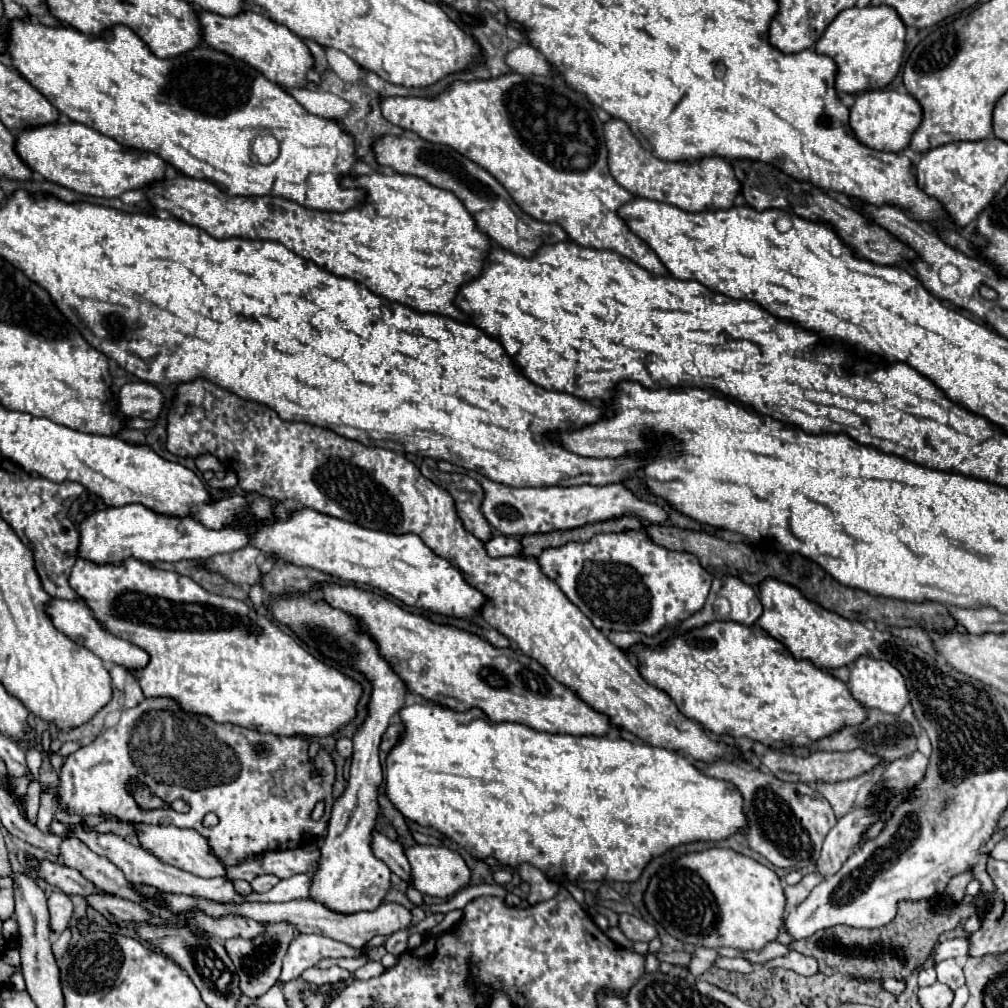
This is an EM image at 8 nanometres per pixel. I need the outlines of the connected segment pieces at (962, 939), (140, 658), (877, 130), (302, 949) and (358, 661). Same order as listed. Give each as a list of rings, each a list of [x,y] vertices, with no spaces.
[[[970,934],[944,940],[942,944],[936,946],[934,960],[936,962],[942,962],[946,958],[962,958],[962,956],[968,956],[968,948],[970,948]]]
[[[50,598],[50,602],[46,604],[46,614],[50,616],[52,624],[66,634],[70,640],[74,640],[76,644],[88,648],[90,652],[94,652],[98,658],[102,658],[104,662],[114,662],[118,666],[124,666],[126,670],[136,670],[136,668],[144,668],[148,664],[148,654],[144,650],[140,650],[138,646],[130,644],[128,640],[116,638],[112,636],[88,610],[88,606],[80,600],[62,600],[62,598]]]
[[[868,90],[858,94],[854,106],[850,108],[850,126],[856,138],[874,150],[902,152],[910,144],[910,138],[920,126],[920,122],[922,106],[908,92],[902,94],[896,90]]]
[[[298,934],[284,956],[284,968],[280,974],[282,982],[298,978],[306,968],[312,968],[320,958],[354,958],[360,950],[350,948],[344,942],[330,940],[318,934]]]
[[[310,594],[272,596],[264,602],[264,606],[280,624],[288,626],[308,648],[316,650],[322,658],[332,660],[338,666],[348,666],[364,674],[366,680],[372,684],[368,718],[352,736],[354,752],[352,752],[348,788],[334,802],[332,818],[328,822],[328,832],[320,846],[318,868],[312,872],[312,882],[310,882],[310,900],[324,904],[332,912],[338,914],[370,912],[382,904],[384,896],[390,890],[390,870],[370,850],[372,830],[376,828],[376,818],[380,812],[376,800],[378,786],[382,782],[378,744],[384,730],[388,728],[390,716],[404,706],[408,688],[404,680],[390,668],[390,662],[380,656],[378,644],[372,640],[372,636],[368,636],[360,628],[360,620],[356,616],[332,608],[324,600],[312,600]]]

